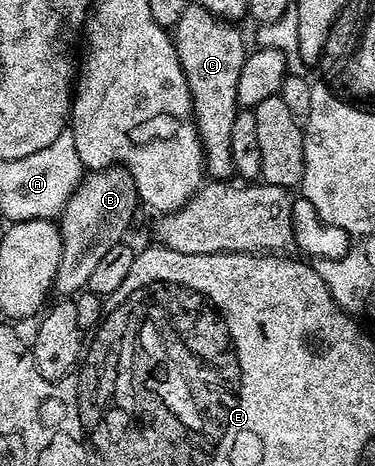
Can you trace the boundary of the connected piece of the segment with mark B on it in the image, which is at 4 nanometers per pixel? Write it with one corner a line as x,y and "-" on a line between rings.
117,167
89,171
70,195
59,216
61,258
52,288
61,295
76,295
88,286
91,271
111,247
122,244
125,232
139,210
137,185
128,172

